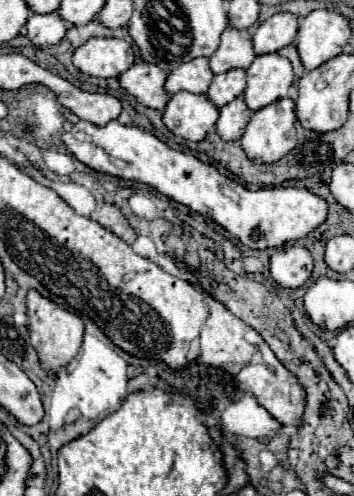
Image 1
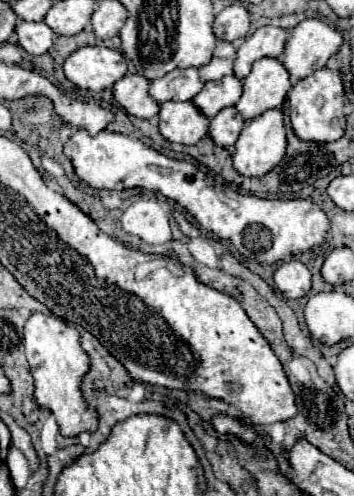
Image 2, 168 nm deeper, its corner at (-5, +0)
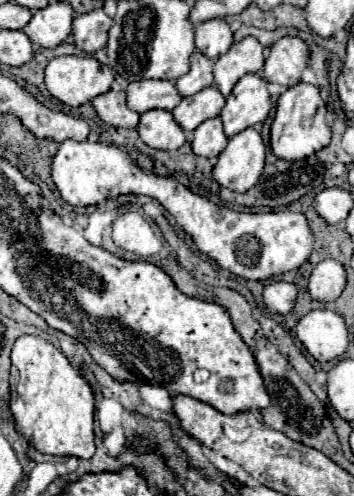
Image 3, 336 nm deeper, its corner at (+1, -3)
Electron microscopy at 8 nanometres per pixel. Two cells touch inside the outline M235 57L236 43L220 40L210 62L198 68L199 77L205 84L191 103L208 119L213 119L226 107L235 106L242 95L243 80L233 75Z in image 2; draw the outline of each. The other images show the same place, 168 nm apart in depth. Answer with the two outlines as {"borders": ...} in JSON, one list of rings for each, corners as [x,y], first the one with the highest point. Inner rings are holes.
{"borders":[[[[220,40],[214,47],[210,62],[198,68],[199,77],[204,83],[208,83],[208,81],[220,81],[226,75],[232,75],[235,57],[237,57],[236,43]]],[[[232,75],[222,77],[220,81],[208,81],[203,89],[191,100],[202,115],[213,119],[219,111],[233,107],[238,103],[243,90],[243,80]]]]}

